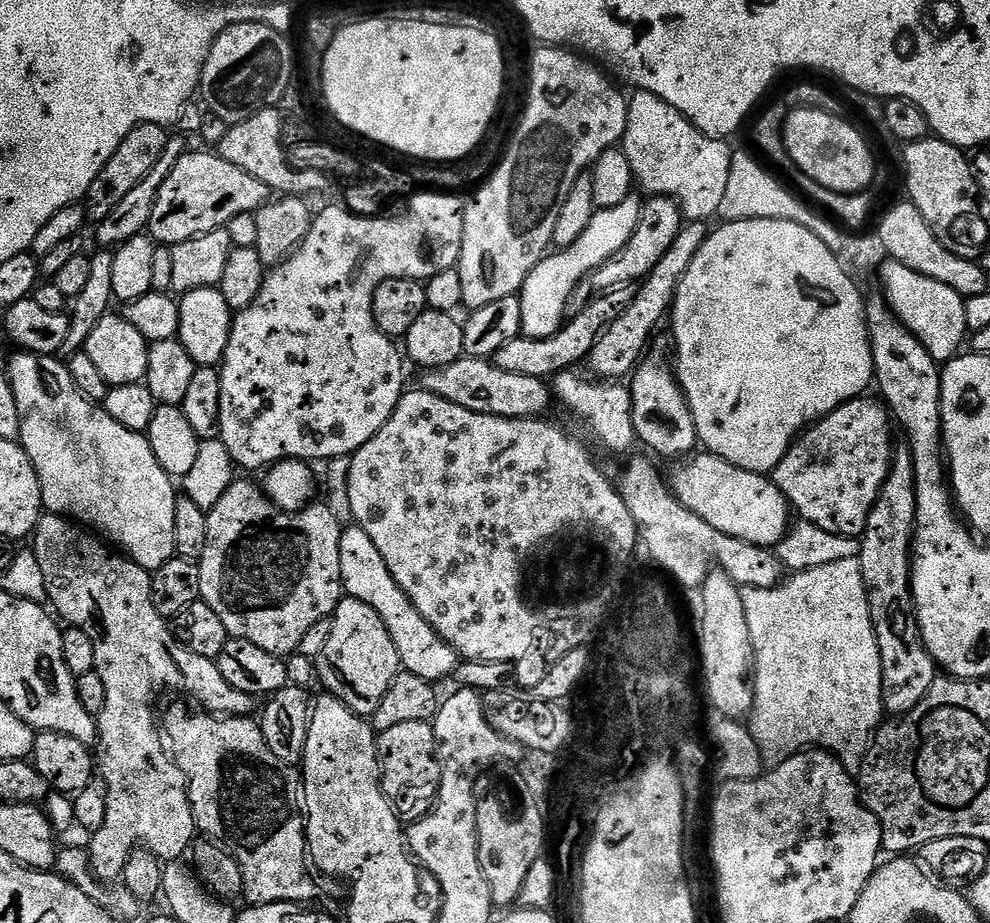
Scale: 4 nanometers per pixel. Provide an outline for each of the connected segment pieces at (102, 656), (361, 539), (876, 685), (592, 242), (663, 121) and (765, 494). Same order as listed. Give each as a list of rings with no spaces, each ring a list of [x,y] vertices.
[[[44,514],[36,524],[30,549],[37,556],[45,579],[47,603],[53,604],[55,615],[65,625],[86,630],[90,642],[94,642],[95,672],[98,678],[102,678],[102,686],[106,686],[106,706],[102,706],[96,722],[94,764],[99,779],[104,780],[108,787],[108,802],[106,822],[102,822],[97,832],[91,833],[92,845],[86,848],[91,871],[99,879],[101,876],[104,880],[119,881],[130,854],[141,846],[149,848],[161,862],[181,859],[198,836],[188,797],[188,783],[172,759],[158,727],[158,716],[148,709],[148,703],[156,688],[185,688],[204,707],[201,709],[205,713],[227,718],[255,713],[257,701],[242,690],[234,690],[234,686],[222,678],[222,670],[218,670],[215,660],[202,658],[202,654],[194,654],[176,641],[169,621],[154,610],[152,572],[113,550],[99,535],[67,516]]]
[[[348,526],[340,533],[338,542],[338,563],[342,565],[342,586],[347,595],[358,598],[358,602],[366,602],[366,606],[374,606],[386,622],[386,630],[390,630],[390,638],[394,638],[394,646],[400,655],[403,671],[418,674],[418,678],[426,678],[433,682],[441,682],[456,671],[458,657],[456,651],[418,614],[418,610],[406,598],[406,594],[394,582],[394,574],[390,574],[390,566],[386,566],[386,558],[378,554],[378,546],[370,539],[370,534],[359,526]]]
[[[845,558],[840,562],[831,562],[830,565],[806,569],[805,572],[789,575],[775,588],[745,588],[742,595],[746,610],[746,626],[750,626],[750,638],[756,655],[754,669],[756,697],[750,716],[750,721],[752,720],[750,729],[754,742],[761,750],[765,769],[771,770],[782,766],[782,762],[786,762],[795,752],[823,750],[837,756],[848,772],[859,773],[862,762],[868,755],[872,737],[886,716],[882,702],[882,658],[878,654],[878,638],[874,634],[874,622],[870,618],[870,606],[866,598],[866,586],[862,582],[862,566],[859,559]]]
[[[630,195],[626,202],[618,202],[618,206],[599,209],[594,214],[590,226],[586,226],[586,230],[578,239],[564,246],[561,252],[553,251],[545,255],[538,262],[538,266],[530,270],[518,293],[522,302],[523,335],[530,338],[550,338],[559,328],[564,327],[576,286],[598,266],[616,256],[633,236],[643,208],[641,197],[638,196]]]
[[[639,90],[631,93],[628,101],[628,117],[626,118],[626,130],[624,131],[624,139],[622,141],[622,150],[626,154],[626,158],[630,162],[630,170],[632,171],[632,179],[637,185],[640,184],[645,188],[645,193],[648,196],[668,196],[672,200],[676,201],[680,206],[681,213],[689,221],[692,222],[708,222],[711,221],[711,216],[715,217],[719,213],[722,206],[722,197],[726,195],[726,182],[730,182],[730,166],[732,165],[732,153],[731,147],[727,148],[723,139],[715,136],[707,136],[702,134],[702,130],[698,130],[688,121],[688,117],[684,116],[674,106],[670,106],[670,102],[666,102],[662,98],[658,98],[654,94],[649,92],[641,92]]]
[[[707,450],[685,459],[680,466],[681,468],[673,474],[672,480],[670,478],[673,496],[682,502],[682,506],[710,522],[716,532],[742,538],[742,542],[750,542],[766,549],[776,546],[788,532],[788,499],[767,475],[742,470]]]

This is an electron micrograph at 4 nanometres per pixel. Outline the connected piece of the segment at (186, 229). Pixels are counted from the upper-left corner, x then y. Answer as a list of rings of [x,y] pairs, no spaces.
[[[204,151],[208,152],[185,152],[182,158],[178,158],[174,170],[170,170],[170,178],[162,182],[162,190],[158,190],[154,214],[146,229],[147,235],[157,245],[171,246],[206,234],[210,230],[227,228],[230,221],[238,218],[238,214],[255,214],[268,203],[270,190],[265,184],[258,182],[254,174],[238,170],[238,166],[226,162],[226,158],[215,151]]]

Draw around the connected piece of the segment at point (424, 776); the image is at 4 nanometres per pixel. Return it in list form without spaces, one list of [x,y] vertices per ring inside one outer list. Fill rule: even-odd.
[[[401,722],[399,726],[379,733],[378,755],[380,758],[380,785],[384,787],[386,798],[391,802],[397,816],[415,822],[433,807],[435,798],[440,792],[440,758],[436,743],[435,727],[429,722]]]

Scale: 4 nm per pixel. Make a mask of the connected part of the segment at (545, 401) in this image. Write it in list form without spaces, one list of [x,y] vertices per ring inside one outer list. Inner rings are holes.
[[[464,356],[458,362],[450,362],[445,368],[429,368],[423,373],[419,387],[430,394],[438,394],[446,398],[446,402],[454,402],[458,406],[466,406],[466,410],[474,410],[474,414],[490,414],[515,420],[531,420],[545,415],[544,412],[554,404],[554,392],[545,381],[529,378],[527,374],[510,374],[502,370],[491,359],[477,360],[475,356]]]

